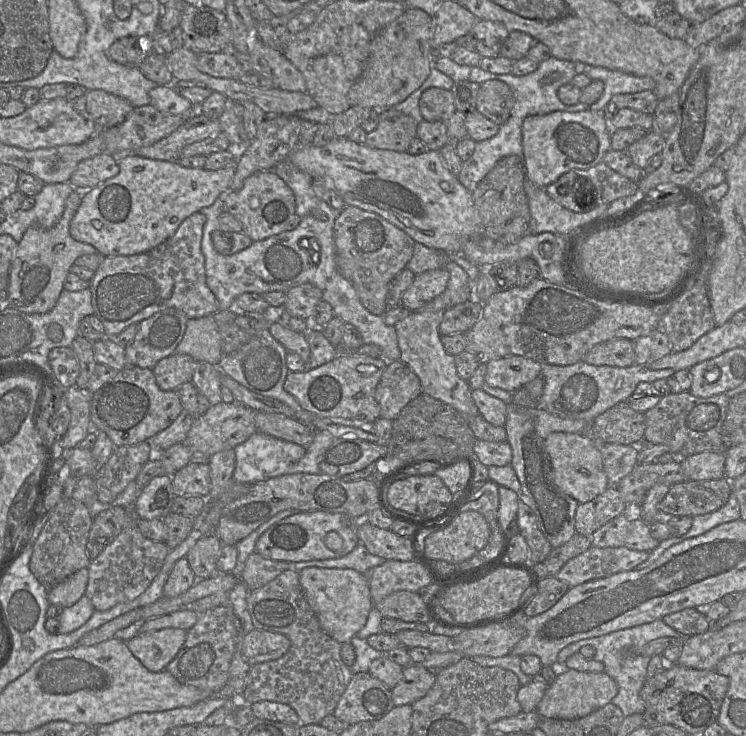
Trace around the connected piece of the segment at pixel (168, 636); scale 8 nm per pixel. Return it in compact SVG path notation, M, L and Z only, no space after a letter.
M165 628L138 633L126 641L134 657L151 672L164 671L174 659L186 640L187 631Z

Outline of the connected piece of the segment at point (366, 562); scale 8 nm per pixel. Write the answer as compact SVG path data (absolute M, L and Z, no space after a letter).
M358 545L348 554L324 560L310 560L301 562L291 562L286 570L300 572L304 568L338 568L353 569L362 574L367 573L370 569L382 565L386 561L385 558L371 554L364 545Z

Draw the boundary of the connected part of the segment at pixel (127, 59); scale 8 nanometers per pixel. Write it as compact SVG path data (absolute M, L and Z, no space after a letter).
M126 36L117 39L108 50L108 57L123 65L137 65L155 49L153 37Z

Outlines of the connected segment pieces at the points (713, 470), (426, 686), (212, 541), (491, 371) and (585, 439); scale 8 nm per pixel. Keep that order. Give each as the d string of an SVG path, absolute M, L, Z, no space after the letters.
M702 452L687 456L681 464L685 480L714 480L724 477L725 453Z
M421 664L404 667L402 679L391 689L394 705L411 705L428 693L435 680L436 672Z
M216 535L200 538L189 550L186 559L197 580L211 578L217 572L216 562L224 545Z
M508 356L486 364L485 382L511 393L540 376L542 365L523 356Z
M553 432L544 439L544 447L551 462L555 483L579 503L593 500L610 486L603 469L601 452L589 436Z

